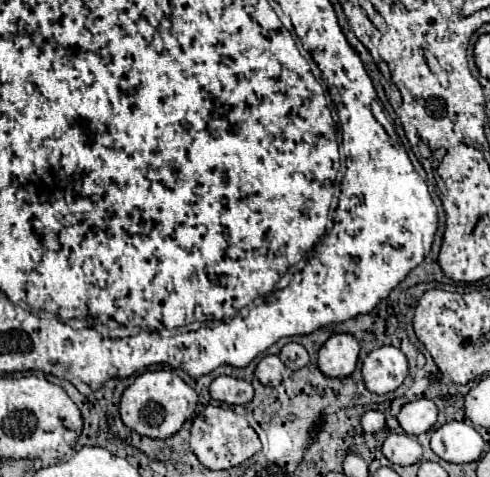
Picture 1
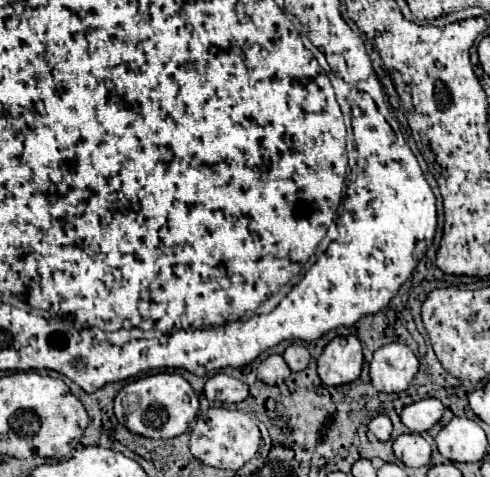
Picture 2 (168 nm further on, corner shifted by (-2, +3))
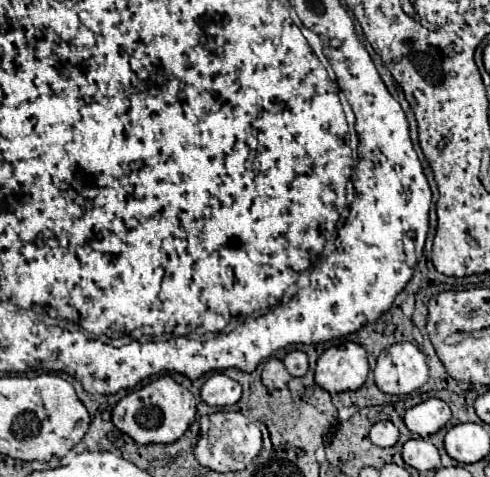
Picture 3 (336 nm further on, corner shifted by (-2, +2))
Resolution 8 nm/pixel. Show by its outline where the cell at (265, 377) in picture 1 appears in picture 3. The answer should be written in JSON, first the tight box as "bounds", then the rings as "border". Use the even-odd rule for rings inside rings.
{"bounds":[262,359,290,389],"border":[[[268,359],[262,369],[262,383],[268,389],[284,389],[290,381],[290,373],[286,371],[284,363],[280,359]]]}

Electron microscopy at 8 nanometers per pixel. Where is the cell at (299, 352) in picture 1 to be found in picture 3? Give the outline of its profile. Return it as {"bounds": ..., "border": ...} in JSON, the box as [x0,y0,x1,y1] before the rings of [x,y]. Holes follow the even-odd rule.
{"bounds":[284,351,308,377],"border":[[[290,351],[284,357],[284,365],[292,377],[302,377],[308,371],[308,355],[302,351]]]}

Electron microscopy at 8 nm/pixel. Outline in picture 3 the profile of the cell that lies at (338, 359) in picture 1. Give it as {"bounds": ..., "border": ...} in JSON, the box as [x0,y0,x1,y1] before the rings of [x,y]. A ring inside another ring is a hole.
{"bounds":[316,341,368,393],"border":[[[344,341],[326,349],[316,365],[316,383],[328,393],[356,391],[368,377],[368,359],[362,345]]]}

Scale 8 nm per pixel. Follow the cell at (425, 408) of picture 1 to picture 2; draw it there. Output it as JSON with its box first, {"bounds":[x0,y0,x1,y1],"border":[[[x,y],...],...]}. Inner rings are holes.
{"bounds":[402,398,444,432],"border":[[[424,398],[418,400],[402,410],[402,422],[412,430],[412,432],[426,432],[430,430],[444,414],[444,406],[438,398]]]}

